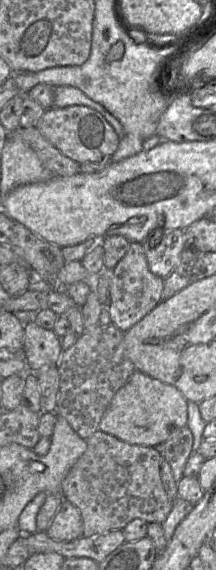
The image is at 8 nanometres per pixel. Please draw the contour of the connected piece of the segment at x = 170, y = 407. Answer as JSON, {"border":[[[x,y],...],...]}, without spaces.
{"border":[[[134,370],[111,400],[100,420],[99,430],[132,445],[157,447],[173,431],[187,426],[187,406],[188,401],[177,388]]]}

